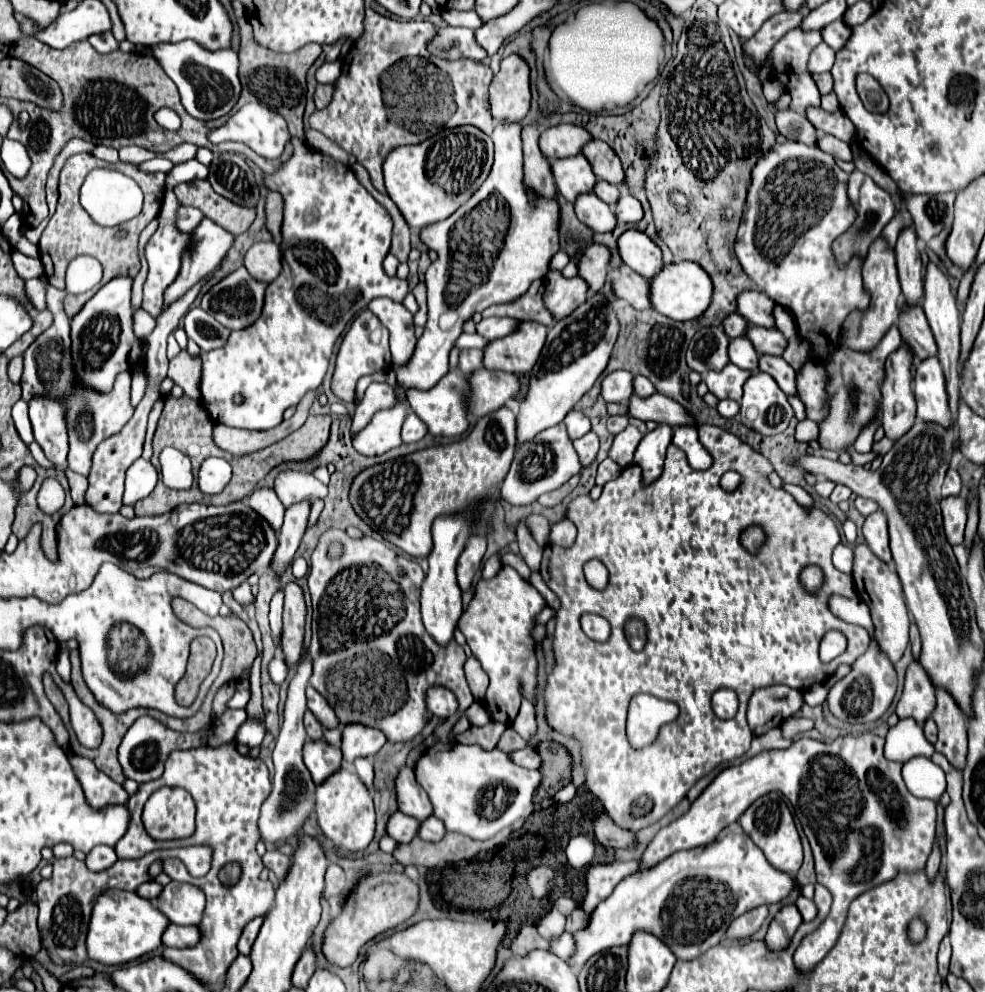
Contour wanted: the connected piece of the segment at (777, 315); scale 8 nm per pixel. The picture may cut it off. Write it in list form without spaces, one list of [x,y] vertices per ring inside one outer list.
[[[774,305],[772,317],[774,317],[774,327],[776,327],[786,339],[794,339],[794,337],[798,337],[794,319],[792,319],[792,315],[790,315],[790,311],[788,311],[786,307],[782,307],[782,305]]]

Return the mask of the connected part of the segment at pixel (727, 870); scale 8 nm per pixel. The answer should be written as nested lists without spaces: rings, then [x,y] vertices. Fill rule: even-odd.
[[[730,823],[718,835],[718,841],[678,851],[658,867],[622,879],[592,911],[588,925],[572,933],[576,951],[566,963],[578,969],[592,955],[630,943],[634,931],[654,931],[678,959],[694,959],[722,941],[730,921],[758,905],[778,903],[790,891],[792,877],[778,873],[742,827]]]

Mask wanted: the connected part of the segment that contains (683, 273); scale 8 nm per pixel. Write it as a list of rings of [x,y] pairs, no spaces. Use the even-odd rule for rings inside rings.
[[[692,261],[668,263],[650,279],[652,309],[674,321],[690,321],[702,315],[702,311],[706,311],[706,307],[710,305],[710,295],[712,295],[710,277]]]

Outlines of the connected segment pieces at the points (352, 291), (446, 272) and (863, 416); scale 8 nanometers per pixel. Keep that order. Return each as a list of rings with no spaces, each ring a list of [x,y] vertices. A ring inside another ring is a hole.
[[[296,139],[292,157],[278,167],[272,175],[264,173],[264,185],[284,197],[284,223],[282,223],[282,275],[268,285],[266,301],[258,321],[242,331],[232,331],[226,345],[202,353],[200,375],[200,401],[208,415],[222,425],[250,431],[272,429],[282,423],[282,413],[290,405],[320,387],[332,347],[346,329],[356,311],[366,309],[374,297],[390,297],[402,303],[408,293],[408,283],[398,277],[388,277],[382,261],[388,255],[392,239],[392,219],[388,211],[358,183],[354,171],[334,161],[330,155],[312,149],[308,143]],[[330,255],[336,267],[330,269]],[[234,395],[244,395],[242,405],[234,405]]]
[[[500,123],[500,125],[496,125],[496,129],[492,133],[496,153],[494,153],[494,165],[492,165],[488,179],[454,215],[450,215],[442,223],[434,223],[434,225],[422,229],[422,233],[420,233],[422,241],[440,255],[438,261],[434,261],[426,271],[428,323],[424,327],[424,335],[416,343],[412,357],[402,367],[394,367],[396,381],[398,381],[396,387],[394,387],[396,405],[390,407],[390,409],[376,411],[374,417],[370,419],[370,423],[352,437],[354,449],[362,455],[382,455],[382,453],[386,453],[386,451],[390,451],[390,449],[394,449],[402,443],[400,427],[402,427],[406,413],[408,413],[406,391],[408,389],[422,389],[422,391],[432,389],[448,373],[448,353],[454,347],[454,341],[458,339],[458,335],[462,333],[462,323],[466,319],[470,319],[476,311],[482,311],[482,309],[496,305],[496,303],[508,303],[512,299],[518,299],[518,295],[524,295],[534,279],[546,277],[548,263],[550,263],[552,255],[558,253],[558,249],[560,249],[560,241],[558,241],[560,207],[556,205],[556,201],[544,201],[544,199],[536,199],[536,205],[532,205],[528,195],[526,195],[526,187],[522,183],[524,171],[522,171],[520,131],[522,131],[520,123]],[[494,195],[502,197],[502,201],[508,207],[508,213],[504,213],[504,221],[494,219],[496,217],[494,213],[478,213],[478,207],[488,205],[490,197],[494,197]]]
[[[894,323],[882,341],[870,353],[858,353],[846,347],[840,347],[828,361],[828,417],[820,423],[820,445],[832,451],[844,451],[854,443],[858,431],[870,423],[880,411],[880,383],[884,379],[884,361],[890,353],[900,349],[902,335],[898,325]]]

